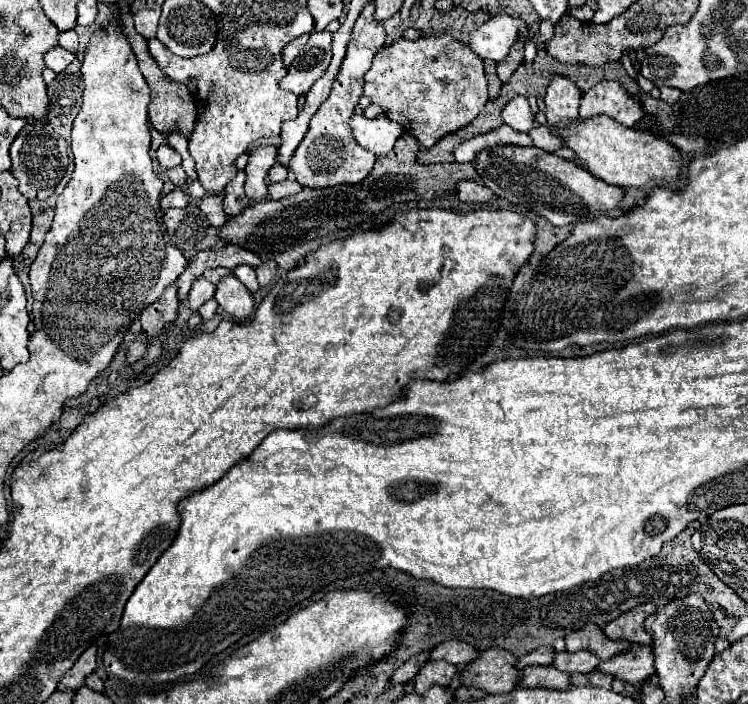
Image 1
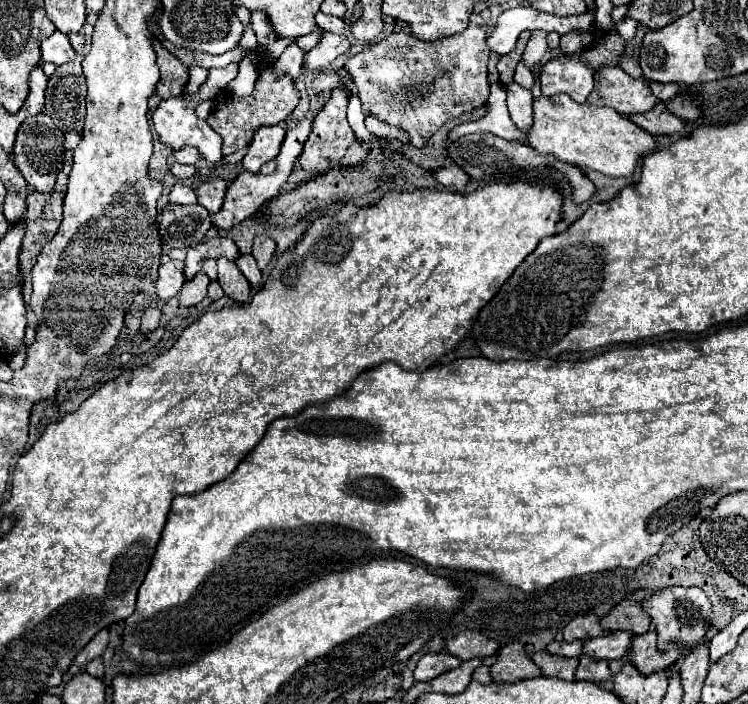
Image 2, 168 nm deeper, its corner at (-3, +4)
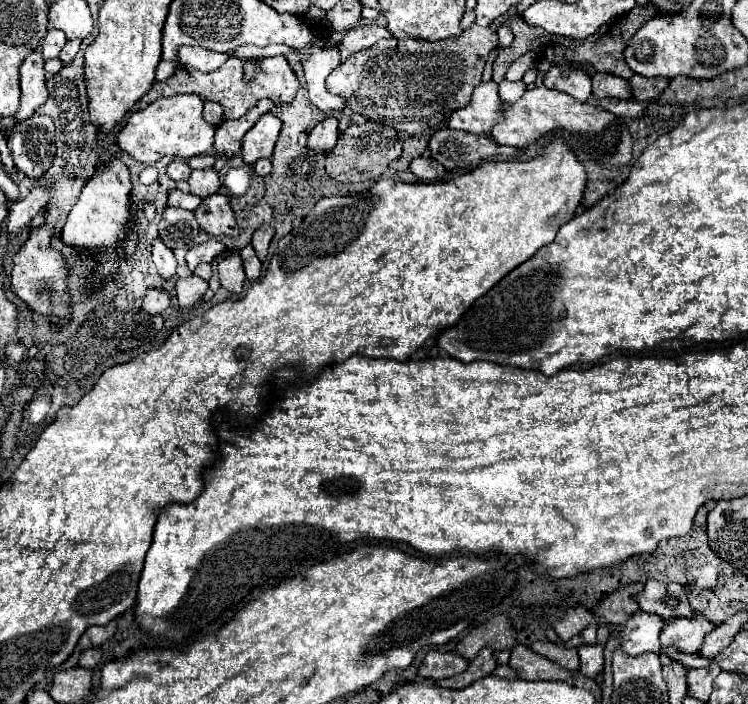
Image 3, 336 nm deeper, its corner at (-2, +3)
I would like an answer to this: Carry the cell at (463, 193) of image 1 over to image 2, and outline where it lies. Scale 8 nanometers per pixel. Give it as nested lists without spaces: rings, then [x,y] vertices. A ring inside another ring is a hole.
[[[443,166],[431,172],[435,180],[439,180],[447,190],[463,192],[465,184],[469,182],[469,176],[459,168],[459,166]]]

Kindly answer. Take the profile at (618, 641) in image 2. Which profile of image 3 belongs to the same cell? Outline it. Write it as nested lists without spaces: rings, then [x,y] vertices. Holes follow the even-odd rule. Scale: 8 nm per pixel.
[[[638,611],[618,631],[620,649],[628,655],[642,655],[646,651],[662,655],[660,639],[658,639],[662,627],[664,627],[664,623],[662,623],[662,619],[658,619],[658,615]]]

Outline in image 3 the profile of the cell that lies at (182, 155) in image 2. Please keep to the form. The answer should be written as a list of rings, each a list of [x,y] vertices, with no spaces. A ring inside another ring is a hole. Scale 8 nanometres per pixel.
[[[194,155],[188,159],[188,165],[192,169],[212,169],[214,163],[216,163],[214,155]]]

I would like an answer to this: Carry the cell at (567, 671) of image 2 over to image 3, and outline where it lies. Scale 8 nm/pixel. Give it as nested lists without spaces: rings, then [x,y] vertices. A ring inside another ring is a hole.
[[[544,641],[544,643],[534,643],[532,645],[532,651],[534,653],[540,653],[544,655],[546,659],[550,659],[552,663],[568,669],[568,671],[578,671],[578,651],[576,649],[566,649],[562,645],[556,645],[556,643],[550,643],[550,641]]]

